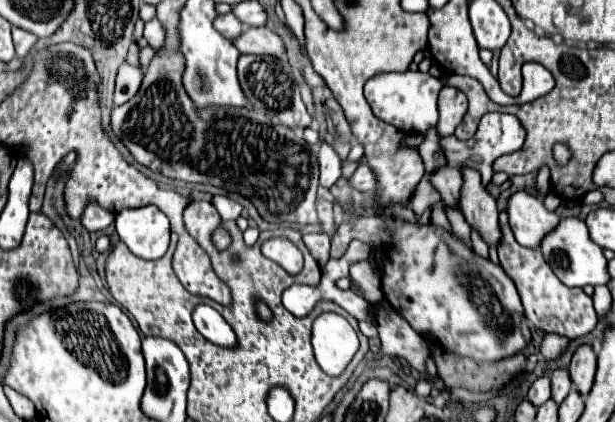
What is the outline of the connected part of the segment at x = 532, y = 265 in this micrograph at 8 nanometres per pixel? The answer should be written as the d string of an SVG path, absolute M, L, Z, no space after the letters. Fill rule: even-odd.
M500 211L500 227L502 227L504 239L502 239L502 245L498 247L498 257L500 257L502 269L514 281L514 285L522 297L526 319L530 323L534 323L538 329L542 329L544 333L560 333L566 337L588 335L598 323L596 311L592 307L592 299L580 287L566 287L554 275L550 265L546 265L546 259L542 257L540 251L522 247L514 239L506 211Z

